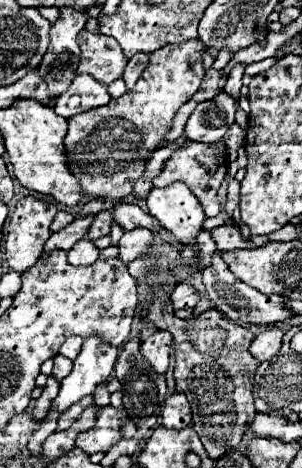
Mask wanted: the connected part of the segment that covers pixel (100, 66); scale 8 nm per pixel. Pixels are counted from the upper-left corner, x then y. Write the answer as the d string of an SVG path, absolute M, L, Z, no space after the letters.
M83 29L77 35L77 41L81 47L81 59L77 65L79 75L91 75L103 85L109 85L123 75L127 59L115 39Z

